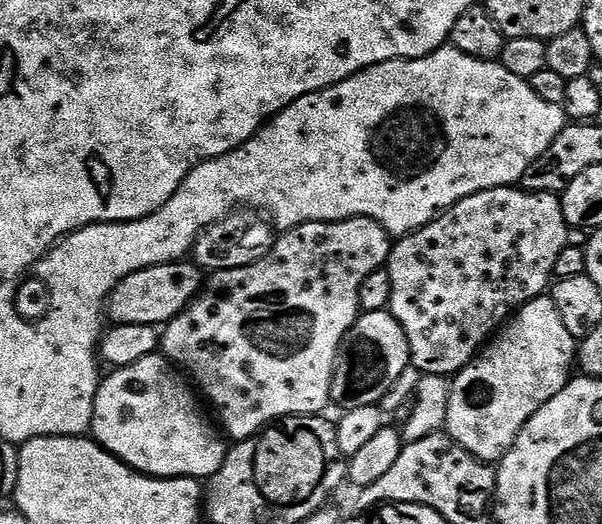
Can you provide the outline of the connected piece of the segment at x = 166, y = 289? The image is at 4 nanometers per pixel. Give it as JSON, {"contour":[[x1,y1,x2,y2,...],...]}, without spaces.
{"contour":[[183,260,156,264,152,268,132,272,128,276,124,276,124,280,120,280,120,284,116,284,116,288,110,293,108,318,111,323,119,326,148,324,162,328,177,314,188,309,190,303,202,293,203,289,203,271,193,261]]}

